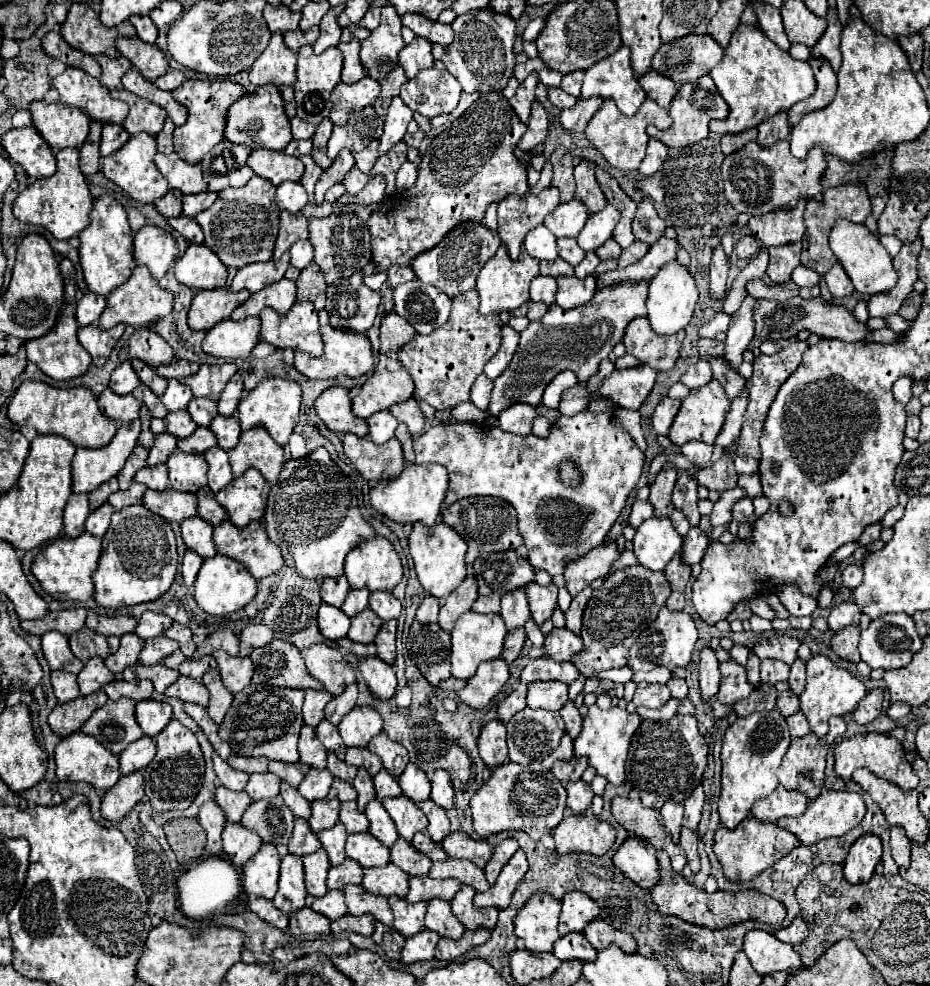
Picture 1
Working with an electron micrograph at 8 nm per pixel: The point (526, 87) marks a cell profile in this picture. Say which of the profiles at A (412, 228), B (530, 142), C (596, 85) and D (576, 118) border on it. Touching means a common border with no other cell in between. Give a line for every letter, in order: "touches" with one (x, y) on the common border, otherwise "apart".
A: touches (514, 113)
B: touches (530, 112)
C: apart
D: apart

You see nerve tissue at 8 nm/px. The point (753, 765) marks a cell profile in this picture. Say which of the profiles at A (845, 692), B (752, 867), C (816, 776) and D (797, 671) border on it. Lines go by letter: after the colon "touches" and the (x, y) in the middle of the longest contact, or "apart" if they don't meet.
A: apart
B: touches (736, 825)
C: touches (781, 762)
D: apart

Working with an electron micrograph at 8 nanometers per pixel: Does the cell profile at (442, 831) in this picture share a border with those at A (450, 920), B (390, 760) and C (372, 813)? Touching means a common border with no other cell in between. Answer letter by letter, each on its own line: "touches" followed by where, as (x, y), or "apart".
A: apart
B: apart
C: apart

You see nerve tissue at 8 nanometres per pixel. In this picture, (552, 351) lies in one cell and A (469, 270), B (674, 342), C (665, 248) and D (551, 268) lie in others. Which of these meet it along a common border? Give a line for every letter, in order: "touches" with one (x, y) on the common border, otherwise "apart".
A: apart
B: touches (628, 323)
C: touches (622, 281)
D: apart

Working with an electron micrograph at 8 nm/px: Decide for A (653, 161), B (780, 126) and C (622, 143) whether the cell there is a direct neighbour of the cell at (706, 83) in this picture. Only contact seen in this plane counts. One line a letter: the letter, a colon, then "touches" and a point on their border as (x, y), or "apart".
A: touches (660, 141)
B: apart
C: touches (657, 128)

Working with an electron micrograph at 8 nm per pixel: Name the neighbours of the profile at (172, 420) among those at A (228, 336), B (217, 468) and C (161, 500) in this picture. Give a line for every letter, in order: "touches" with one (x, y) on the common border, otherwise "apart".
A: apart
B: apart
C: apart

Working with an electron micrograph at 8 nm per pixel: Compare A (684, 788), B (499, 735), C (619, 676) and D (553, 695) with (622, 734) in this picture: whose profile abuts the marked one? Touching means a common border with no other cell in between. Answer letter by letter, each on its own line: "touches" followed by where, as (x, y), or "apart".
A: touches (628, 750)
B: apart
C: apart
D: apart

